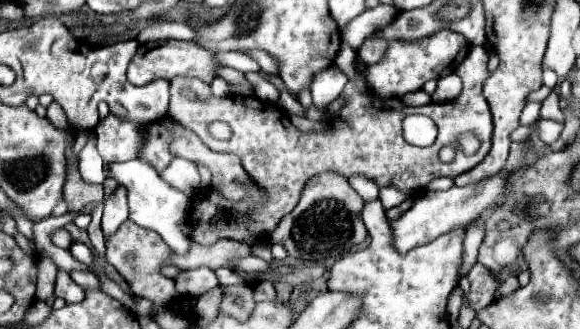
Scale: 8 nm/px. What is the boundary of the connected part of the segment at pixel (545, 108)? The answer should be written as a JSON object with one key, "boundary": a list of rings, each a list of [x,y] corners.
{"boundary":[[[551,91],[549,97],[541,103],[541,113],[539,113],[539,117],[543,117],[543,119],[553,119],[553,121],[563,123],[563,111],[561,111],[561,107],[559,107],[559,95],[557,95],[555,91]]]}

